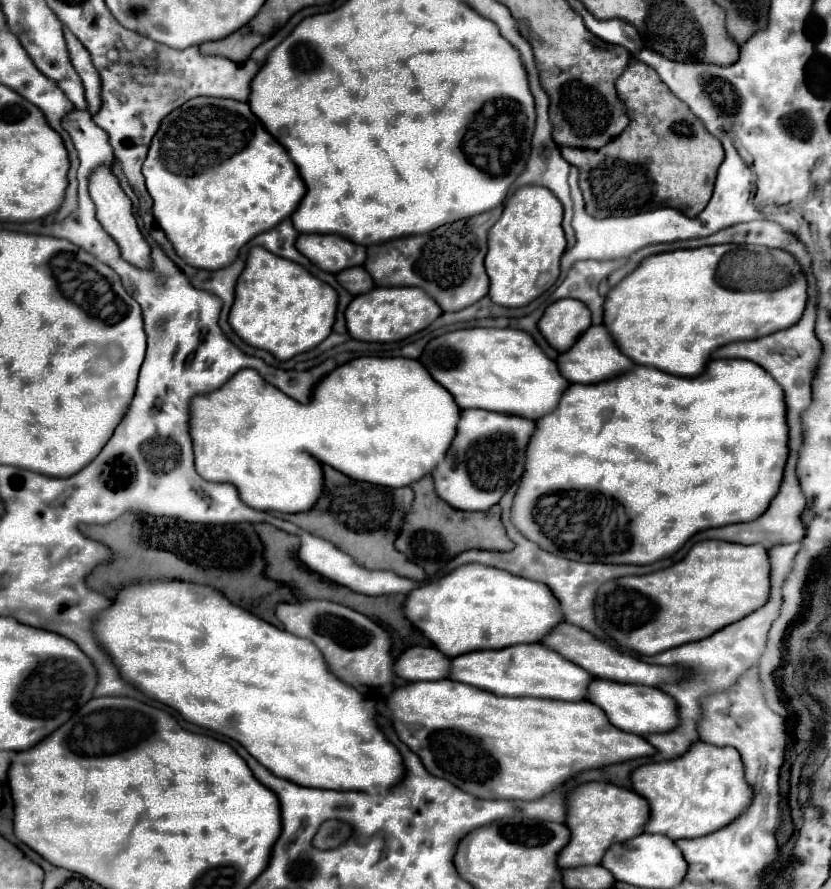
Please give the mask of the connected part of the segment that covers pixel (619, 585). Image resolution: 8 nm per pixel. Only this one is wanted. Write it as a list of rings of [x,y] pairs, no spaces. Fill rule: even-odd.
[[[701,541],[691,547],[685,559],[669,569],[641,577],[621,577],[601,585],[595,601],[597,623],[623,647],[641,655],[657,655],[667,649],[701,641],[725,625],[753,613],[769,599],[769,553],[763,545],[737,545],[725,541]]]

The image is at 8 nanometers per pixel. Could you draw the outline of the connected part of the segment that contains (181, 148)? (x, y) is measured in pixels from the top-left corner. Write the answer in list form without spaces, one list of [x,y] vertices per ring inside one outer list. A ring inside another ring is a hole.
[[[195,97],[171,111],[153,137],[143,163],[143,175],[153,199],[153,217],[177,255],[195,269],[223,269],[231,265],[233,257],[253,237],[289,219],[305,195],[305,183],[283,145],[257,121],[247,103],[235,99]]]

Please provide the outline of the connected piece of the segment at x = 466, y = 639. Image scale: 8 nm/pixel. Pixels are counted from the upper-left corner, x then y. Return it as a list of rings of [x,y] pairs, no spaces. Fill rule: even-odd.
[[[477,563],[457,567],[439,581],[425,583],[419,589],[413,589],[413,593],[407,593],[405,615],[441,653],[449,657],[459,657],[481,649],[505,649],[519,643],[541,643],[541,637],[545,637],[553,625],[565,621],[561,617],[561,605],[557,605],[557,597],[553,597],[547,585]]]

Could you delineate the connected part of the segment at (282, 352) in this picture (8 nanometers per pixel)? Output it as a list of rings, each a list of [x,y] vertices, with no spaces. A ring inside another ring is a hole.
[[[251,247],[247,265],[237,281],[235,303],[229,313],[229,325],[245,343],[273,353],[275,359],[279,361],[287,361],[299,353],[307,353],[315,349],[319,343],[323,343],[331,335],[335,315],[337,315],[337,301],[339,301],[337,291],[321,283],[313,275],[309,275],[301,265],[287,261],[283,257],[277,257],[263,247]]]

